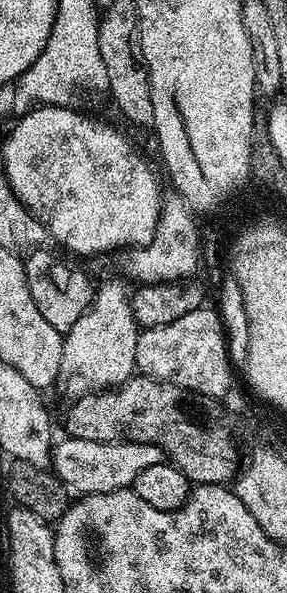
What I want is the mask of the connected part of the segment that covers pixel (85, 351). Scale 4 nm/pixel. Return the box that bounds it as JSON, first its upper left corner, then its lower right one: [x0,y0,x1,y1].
[61,286,139,391]

